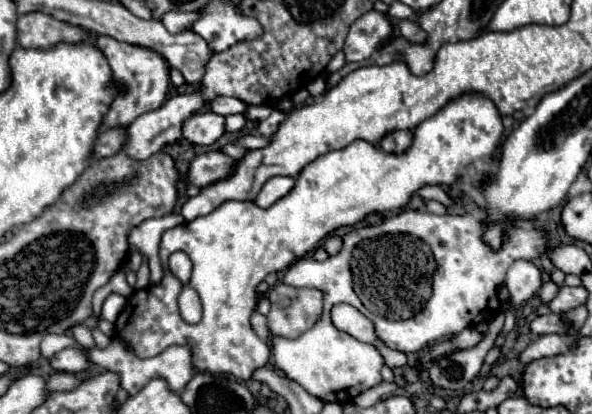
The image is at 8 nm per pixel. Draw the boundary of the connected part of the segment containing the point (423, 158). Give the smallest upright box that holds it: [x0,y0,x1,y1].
[115,93,503,375]

